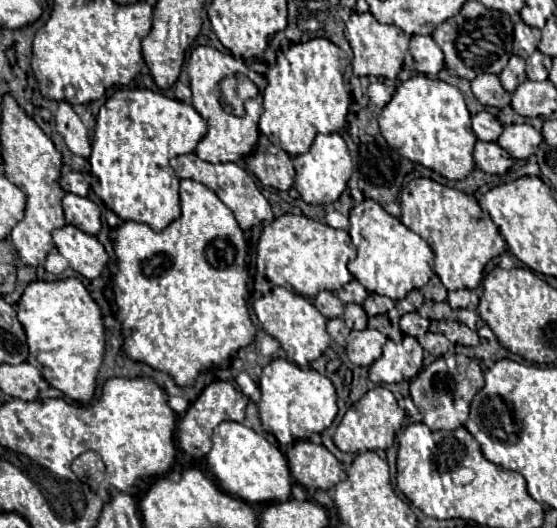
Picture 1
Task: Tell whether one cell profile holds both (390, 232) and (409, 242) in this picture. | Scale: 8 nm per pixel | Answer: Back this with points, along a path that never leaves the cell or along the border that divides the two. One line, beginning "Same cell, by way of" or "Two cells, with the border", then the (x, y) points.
Same cell, by way of (400, 238)

